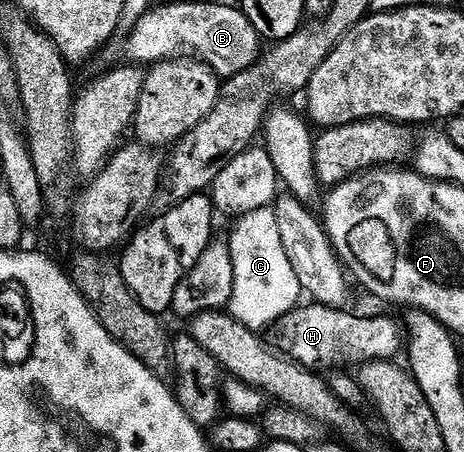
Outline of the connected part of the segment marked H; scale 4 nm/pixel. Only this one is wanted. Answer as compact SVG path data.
M308 303L309 305L302 304L300 307L293 310L292 313L288 313L285 317L282 317L275 326L275 332L277 332L277 342L275 342L276 348L280 350L284 356L289 360L297 362L298 365L304 365L306 369L313 371L318 367L316 365L337 365L333 367L341 367L345 360L350 357L351 360L357 361L356 363L364 363L367 361L393 361L396 358L396 353L403 349L403 325L400 320L396 321L393 317L352 317L349 311L342 311L339 309L329 309L325 305L318 305L316 303Z

